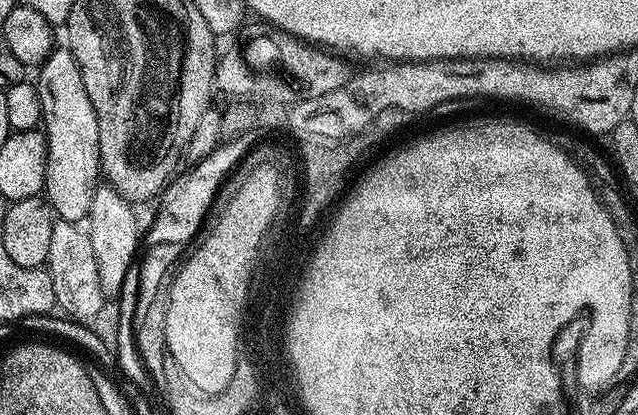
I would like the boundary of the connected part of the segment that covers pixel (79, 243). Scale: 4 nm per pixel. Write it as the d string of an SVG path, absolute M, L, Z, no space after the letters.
M55 218L52 227L52 244L48 249L46 270L52 277L55 304L69 318L72 314L90 315L106 297L99 287L95 253L88 233L79 225Z

